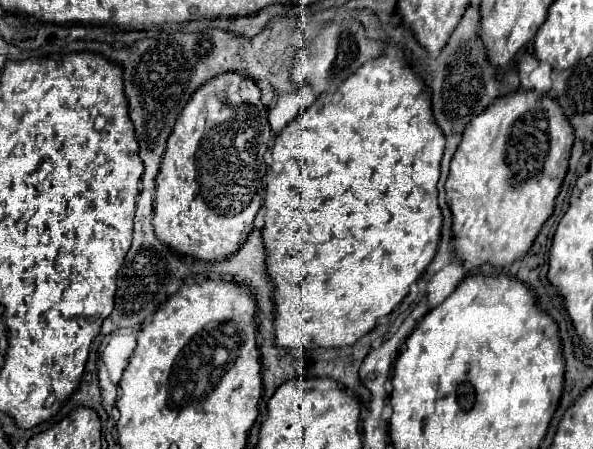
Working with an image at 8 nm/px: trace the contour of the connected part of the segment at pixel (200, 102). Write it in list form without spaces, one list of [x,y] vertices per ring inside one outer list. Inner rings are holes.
[[[223,72],[205,82],[179,112],[175,128],[167,140],[161,170],[155,178],[155,218],[153,228],[157,238],[181,254],[191,254],[199,260],[213,262],[237,252],[247,240],[253,218],[263,204],[265,192],[265,152],[271,138],[267,108],[261,102],[257,84],[239,72]]]

